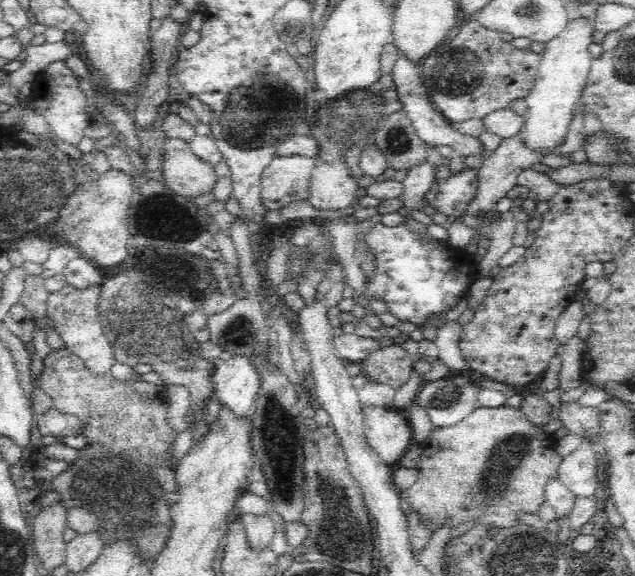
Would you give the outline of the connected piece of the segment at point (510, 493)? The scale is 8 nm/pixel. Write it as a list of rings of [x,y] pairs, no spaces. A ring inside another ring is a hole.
[[[481,407],[459,425],[435,428],[424,439],[421,443],[422,456],[416,466],[418,478],[407,491],[399,491],[399,497],[411,506],[419,521],[432,534],[443,527],[457,529],[463,523],[468,523],[468,529],[479,525],[489,529],[513,529],[521,525],[523,515],[539,516],[543,505],[548,503],[547,483],[558,479],[559,467],[564,459],[555,448],[555,440],[533,427],[519,407]]]

